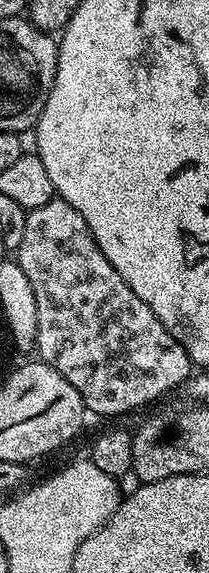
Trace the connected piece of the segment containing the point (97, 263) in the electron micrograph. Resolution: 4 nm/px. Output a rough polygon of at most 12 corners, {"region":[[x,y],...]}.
{"region":[[29,209],[36,352],[87,413],[190,379],[184,346],[84,214]]}

